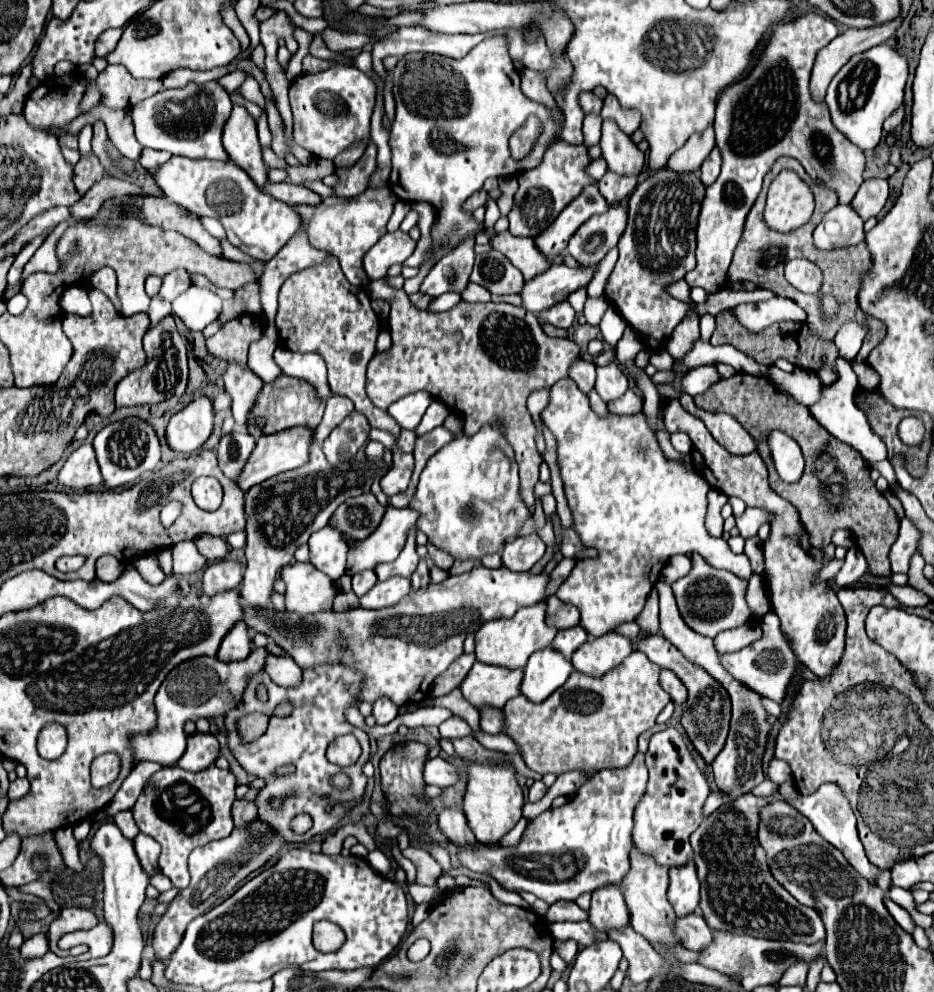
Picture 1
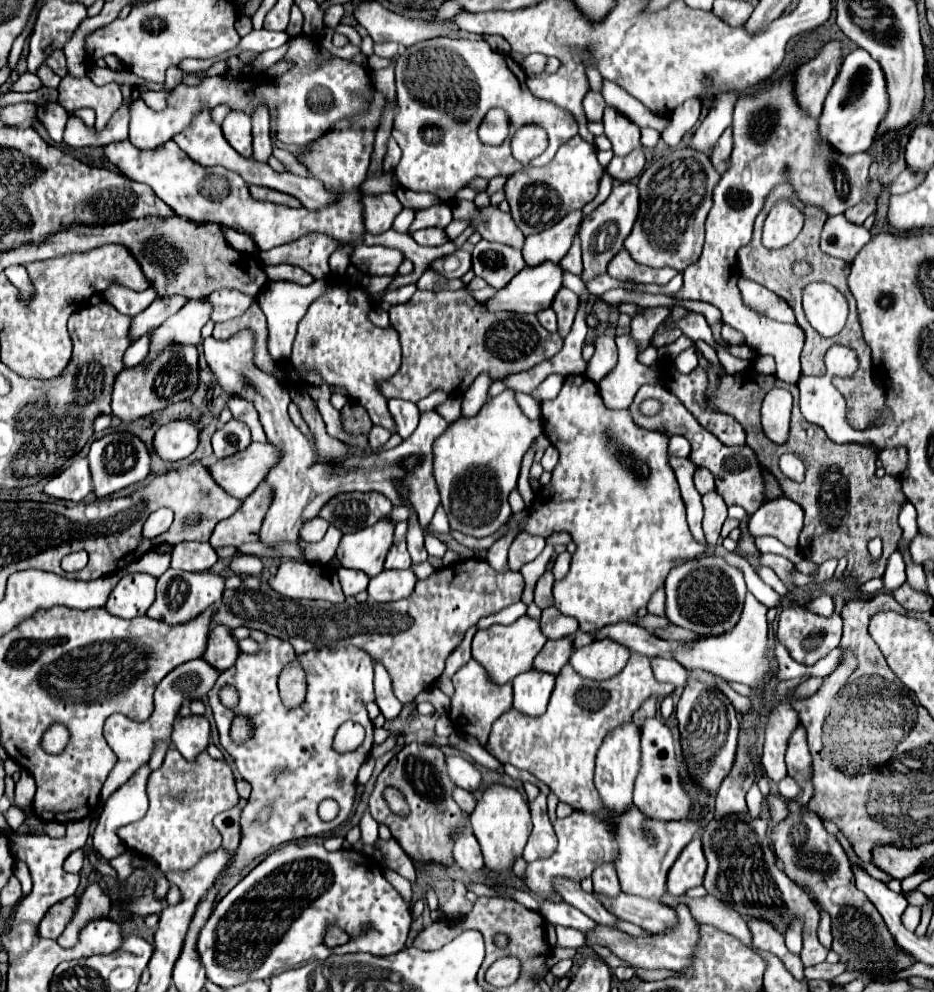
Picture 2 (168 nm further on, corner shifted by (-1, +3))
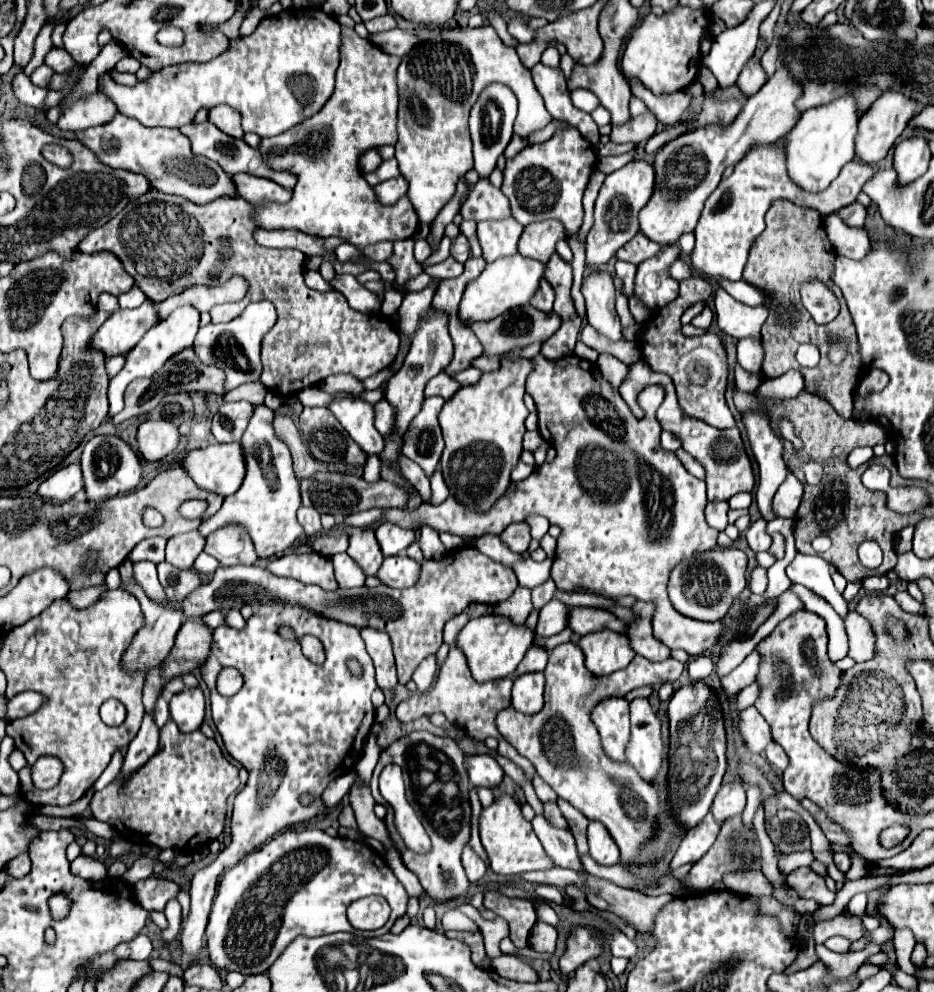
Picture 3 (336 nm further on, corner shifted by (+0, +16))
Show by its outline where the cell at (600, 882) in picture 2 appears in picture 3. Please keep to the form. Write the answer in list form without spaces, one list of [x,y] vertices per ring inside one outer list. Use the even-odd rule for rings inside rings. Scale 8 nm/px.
[[[590,822],[586,836],[588,836],[588,844],[590,844],[590,856],[598,864],[602,864],[602,866],[618,864],[618,846],[614,844],[612,836],[608,834],[608,830],[602,824]]]

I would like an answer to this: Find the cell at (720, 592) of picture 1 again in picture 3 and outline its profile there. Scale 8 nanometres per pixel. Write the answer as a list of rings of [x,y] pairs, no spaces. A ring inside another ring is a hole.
[[[712,548],[698,556],[686,558],[674,566],[668,582],[668,596],[672,606],[694,620],[722,620],[732,602],[746,588],[746,554],[738,548]]]

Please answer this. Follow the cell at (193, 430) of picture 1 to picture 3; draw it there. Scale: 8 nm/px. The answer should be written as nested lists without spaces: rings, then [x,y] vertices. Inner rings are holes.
[[[146,420],[138,428],[138,452],[144,460],[156,462],[166,458],[180,442],[178,428],[168,420]]]

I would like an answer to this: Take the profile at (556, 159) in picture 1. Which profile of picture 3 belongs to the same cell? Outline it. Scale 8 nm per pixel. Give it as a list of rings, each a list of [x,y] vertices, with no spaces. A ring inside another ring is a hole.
[[[574,126],[558,128],[550,140],[520,150],[512,160],[506,160],[502,184],[502,192],[510,198],[514,218],[522,226],[554,218],[560,220],[570,234],[578,232],[584,216],[582,194],[594,164],[596,152],[592,144]]]

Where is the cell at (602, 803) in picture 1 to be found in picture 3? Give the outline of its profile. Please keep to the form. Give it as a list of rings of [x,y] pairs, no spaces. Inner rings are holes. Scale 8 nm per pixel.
[[[624,698],[602,700],[592,710],[592,720],[600,732],[602,748],[614,762],[626,760],[626,744],[630,742],[630,706]]]

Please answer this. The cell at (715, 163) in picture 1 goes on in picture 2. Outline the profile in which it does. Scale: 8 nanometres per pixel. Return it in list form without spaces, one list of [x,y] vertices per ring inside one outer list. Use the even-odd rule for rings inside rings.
[[[727,127],[727,129],[723,131],[723,135],[719,137],[719,141],[715,143],[715,151],[713,151],[713,157],[711,157],[713,165],[715,165],[715,167],[719,167],[719,165],[721,165],[721,161],[729,159],[731,151],[733,151],[733,129],[731,129],[731,127]]]

